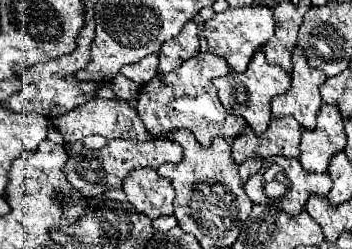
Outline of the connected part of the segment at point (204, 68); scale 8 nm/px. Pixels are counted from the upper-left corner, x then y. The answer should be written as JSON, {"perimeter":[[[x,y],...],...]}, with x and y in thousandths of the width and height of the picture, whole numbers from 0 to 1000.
{"perimeter":[[[565,205],[548,237],[531,237],[514,269],[486,293],[452,293],[423,333],[412,333],[389,382],[389,454],[412,494],[418,526],[435,542],[469,542],[486,518],[537,518],[577,590],[611,550],[662,558],[702,518],[696,478],[639,446],[616,398],[616,365],[599,341],[605,309],[645,301],[656,277],[622,221]]]}

